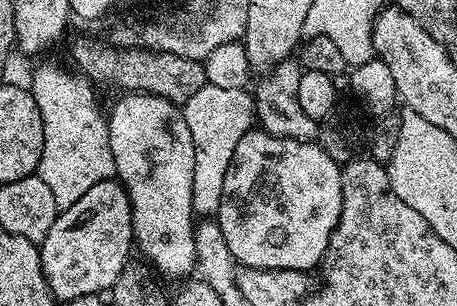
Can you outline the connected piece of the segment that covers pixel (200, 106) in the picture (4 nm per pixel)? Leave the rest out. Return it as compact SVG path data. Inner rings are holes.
M212 82L206 83L204 88L200 88L195 94L191 94L191 98L183 106L183 112L185 112L185 125L183 125L184 131L189 137L189 142L193 150L193 189L191 190L191 202L193 203L193 209L196 215L201 218L213 218L216 217L219 210L220 203L223 199L223 180L227 175L227 168L233 161L233 155L235 154L235 146L239 146L239 138L243 138L243 134L247 134L251 130L251 124L249 124L249 116L251 120L251 112L245 109L245 104L241 100L225 100L227 96L226 89L217 88Z

